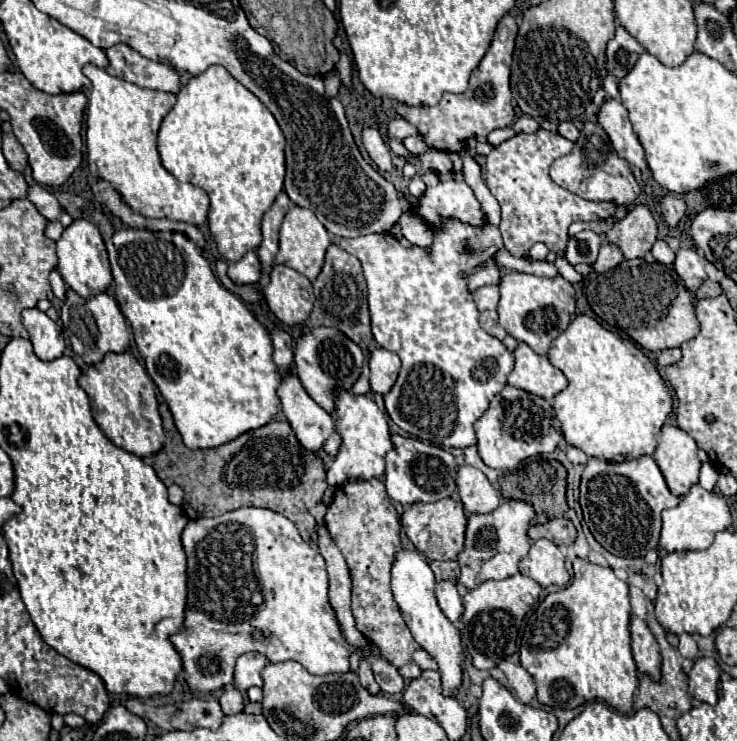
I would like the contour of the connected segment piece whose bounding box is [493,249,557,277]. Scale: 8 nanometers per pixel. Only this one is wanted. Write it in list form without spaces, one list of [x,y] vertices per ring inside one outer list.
[[[499,249],[493,255],[493,263],[499,267],[505,267],[509,271],[521,271],[521,273],[533,273],[533,275],[541,275],[541,277],[555,277],[557,273],[543,273],[543,261],[527,261],[523,257],[515,257],[511,253],[507,253],[505,249]]]

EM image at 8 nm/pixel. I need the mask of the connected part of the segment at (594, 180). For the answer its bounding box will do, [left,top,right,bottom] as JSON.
[551,121,641,222]

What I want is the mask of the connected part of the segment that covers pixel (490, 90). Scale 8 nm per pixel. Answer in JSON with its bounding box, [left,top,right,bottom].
[397,15,517,151]

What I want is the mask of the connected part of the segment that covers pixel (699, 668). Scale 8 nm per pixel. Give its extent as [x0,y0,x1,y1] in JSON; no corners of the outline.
[689,657,721,705]

